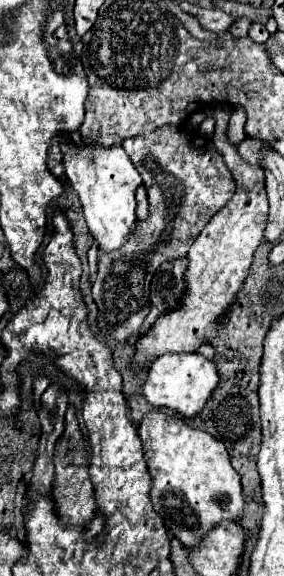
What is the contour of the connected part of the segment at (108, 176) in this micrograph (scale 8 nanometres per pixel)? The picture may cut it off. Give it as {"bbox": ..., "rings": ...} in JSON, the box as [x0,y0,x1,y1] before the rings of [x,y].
{"bbox":[62,144,142,252],"rings":[[[62,144],[64,152],[64,170],[72,184],[72,188],[78,192],[84,218],[88,224],[88,230],[92,238],[98,242],[100,252],[114,252],[122,248],[130,236],[134,234],[138,216],[136,216],[136,190],[142,184],[140,174],[136,172],[134,164],[130,162],[128,154],[122,146],[112,148],[92,148],[92,146],[80,146],[72,148]]]}

